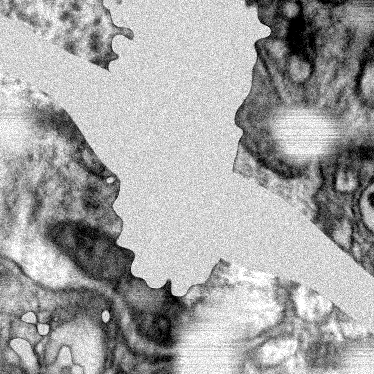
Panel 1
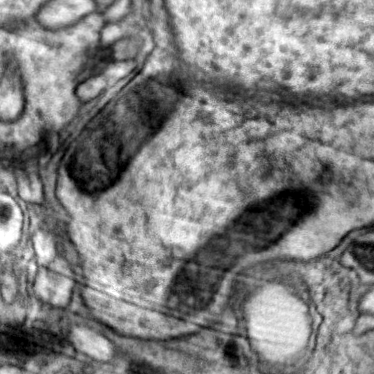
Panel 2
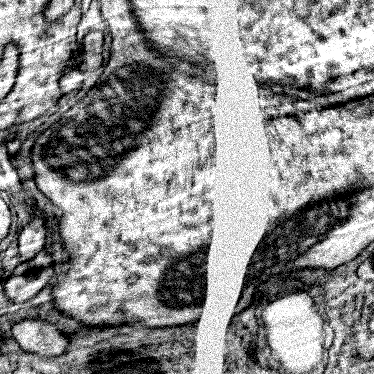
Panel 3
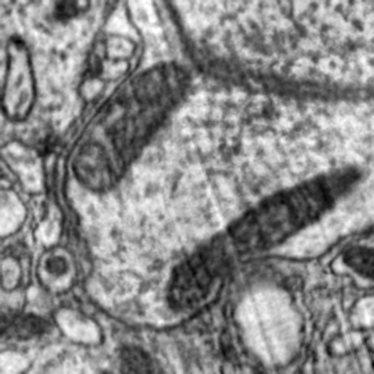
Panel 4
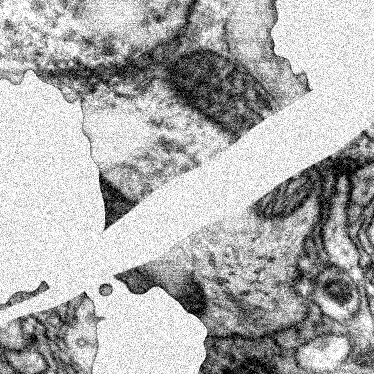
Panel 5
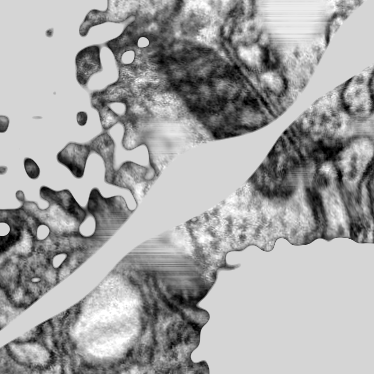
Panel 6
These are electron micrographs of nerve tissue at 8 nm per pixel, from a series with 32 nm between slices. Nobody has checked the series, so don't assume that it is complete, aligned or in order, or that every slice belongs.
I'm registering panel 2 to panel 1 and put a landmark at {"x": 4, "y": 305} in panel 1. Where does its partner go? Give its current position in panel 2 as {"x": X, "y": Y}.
{"x": 357, "y": 278}

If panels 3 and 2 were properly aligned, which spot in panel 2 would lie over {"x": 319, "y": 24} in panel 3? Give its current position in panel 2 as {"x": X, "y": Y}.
{"x": 301, "y": 25}

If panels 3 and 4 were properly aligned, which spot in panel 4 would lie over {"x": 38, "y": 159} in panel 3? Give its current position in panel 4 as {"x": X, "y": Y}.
{"x": 69, "y": 169}

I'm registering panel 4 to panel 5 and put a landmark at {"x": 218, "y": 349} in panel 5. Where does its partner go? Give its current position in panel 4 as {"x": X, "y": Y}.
{"x": 161, "y": 339}

